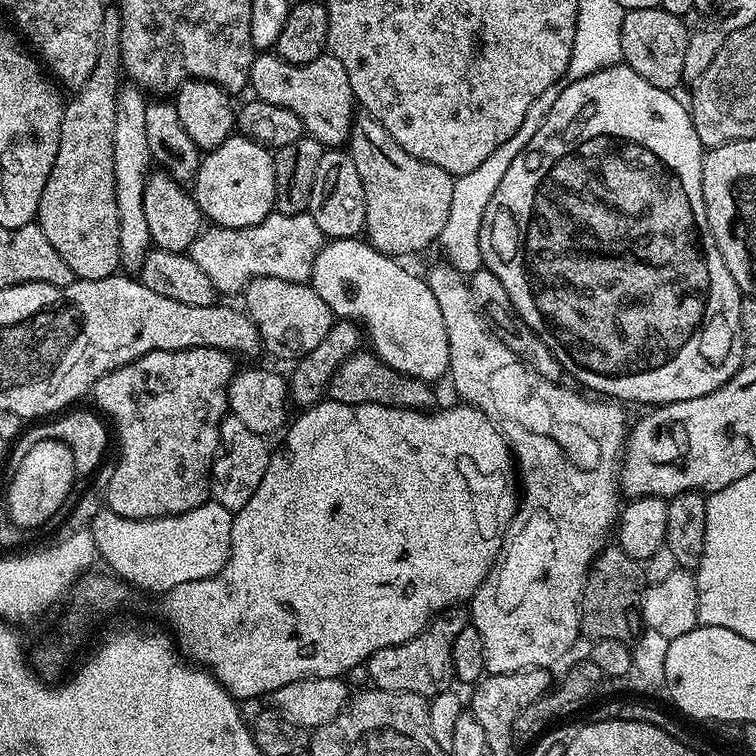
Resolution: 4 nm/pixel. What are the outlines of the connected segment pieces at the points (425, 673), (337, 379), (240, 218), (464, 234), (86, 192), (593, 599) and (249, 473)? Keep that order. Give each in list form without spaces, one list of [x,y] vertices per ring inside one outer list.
[[[463,607],[445,608],[427,628],[414,638],[398,646],[386,646],[378,650],[366,662],[368,676],[375,687],[387,692],[409,692],[425,698],[431,698],[453,683],[452,651],[454,638],[463,628],[469,627],[470,616]]]
[[[371,350],[355,352],[345,364],[337,369],[328,386],[327,395],[343,404],[385,404],[395,408],[418,408],[432,410],[437,407],[436,396],[431,383],[413,376],[401,376],[386,362],[376,357]]]
[[[233,134],[222,146],[211,149],[201,159],[198,174],[190,191],[196,198],[196,205],[213,225],[221,228],[241,228],[262,222],[274,211],[274,162],[273,153],[245,136]]]
[[[560,84],[546,86],[540,97],[530,102],[530,110],[526,110],[526,118],[522,118],[522,126],[518,126],[518,130],[510,134],[510,138],[506,138],[506,142],[502,142],[502,146],[498,146],[498,150],[494,150],[490,158],[486,158],[486,162],[482,162],[482,166],[470,170],[470,174],[455,177],[454,199],[450,202],[450,214],[446,217],[446,226],[442,226],[442,234],[438,241],[438,248],[444,251],[443,259],[454,271],[471,274],[484,267],[480,246],[482,214],[486,214],[486,206],[490,206],[490,198],[494,198],[494,190],[498,190],[498,182],[502,182],[506,170],[510,170],[510,162],[514,162],[514,158],[518,158],[518,154],[526,150],[530,138],[538,134],[538,126],[542,126],[546,114],[550,114],[560,89]]]
[[[105,5],[98,62],[94,62],[90,78],[75,89],[76,97],[65,103],[58,154],[36,211],[50,246],[70,266],[73,277],[81,280],[114,276],[120,268],[118,202],[114,194],[114,114],[116,96],[122,87],[121,28],[120,8]]]
[[[606,546],[598,553],[595,560],[592,561],[591,566],[588,567],[588,575],[584,577],[584,590],[580,597],[580,630],[585,637],[589,636],[589,641],[622,640],[628,642],[641,631],[642,621],[640,619],[640,598],[644,595],[644,589],[646,587],[646,579],[644,580],[644,568],[645,565],[641,563],[641,561],[630,558],[630,554],[623,552],[619,546]]]
[[[231,414],[225,416],[220,424],[220,448],[216,451],[216,459],[212,461],[210,473],[210,496],[230,513],[242,510],[250,498],[254,498],[254,490],[262,483],[266,474],[266,466],[270,455],[269,441],[260,436],[250,426],[245,426],[242,418]]]

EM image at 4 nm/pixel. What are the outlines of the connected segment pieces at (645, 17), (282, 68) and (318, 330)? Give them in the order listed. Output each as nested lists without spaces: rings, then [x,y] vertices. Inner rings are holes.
[[[658,6],[631,8],[624,13],[622,22],[622,60],[638,78],[646,78],[650,86],[672,92],[682,84],[682,66],[686,59],[688,31],[679,16],[666,14]]]
[[[264,50],[252,59],[252,69],[248,79],[251,91],[255,99],[265,100],[274,106],[282,106],[286,110],[294,110],[298,118],[302,120],[307,135],[313,136],[319,144],[323,144],[325,149],[336,150],[347,145],[348,136],[352,132],[352,121],[354,119],[354,97],[350,90],[350,78],[346,78],[346,69],[342,67],[342,62],[330,54],[325,54],[314,58],[314,62],[305,64],[291,64],[277,56],[275,51]]]
[[[256,276],[242,290],[243,296],[243,311],[254,322],[263,351],[280,360],[299,360],[301,356],[310,354],[310,350],[314,350],[314,346],[318,346],[326,334],[330,334],[334,323],[332,311],[326,302],[322,302],[322,298],[318,298],[311,283],[299,284],[286,282],[282,278]]]

